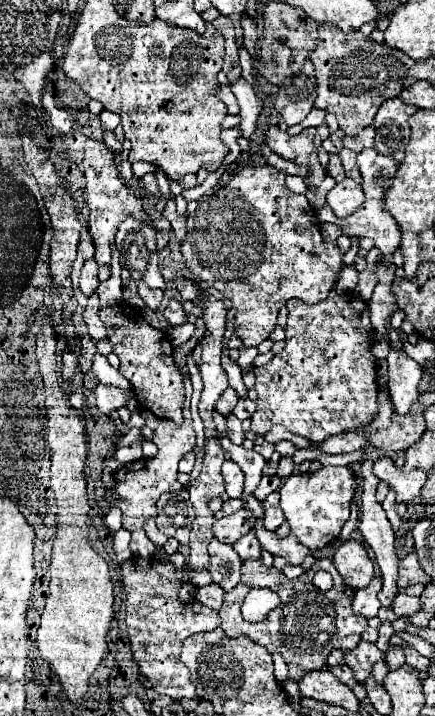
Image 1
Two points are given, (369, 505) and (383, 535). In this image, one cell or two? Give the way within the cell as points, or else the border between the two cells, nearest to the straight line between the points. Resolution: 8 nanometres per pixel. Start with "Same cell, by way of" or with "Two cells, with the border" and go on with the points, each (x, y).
Same cell, by way of (379, 520)

